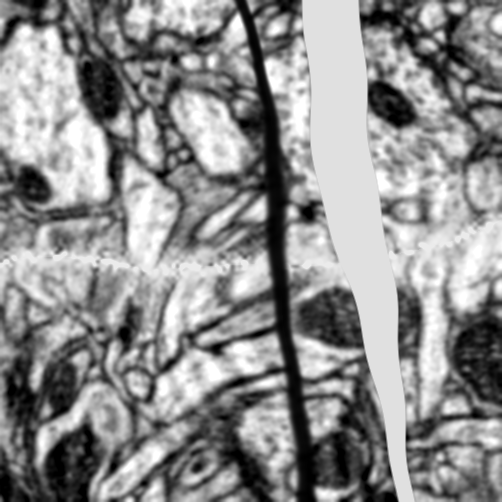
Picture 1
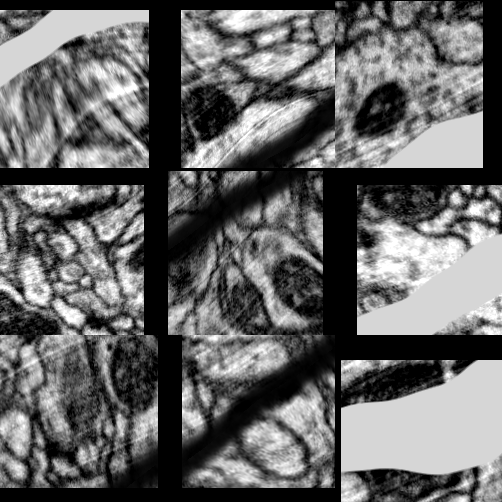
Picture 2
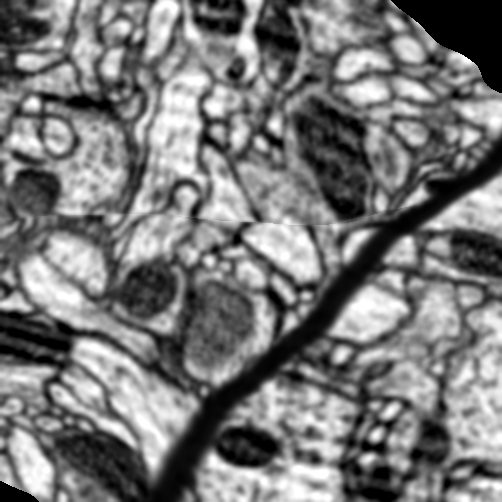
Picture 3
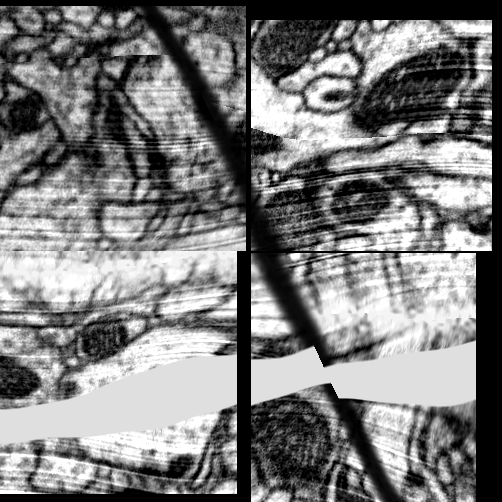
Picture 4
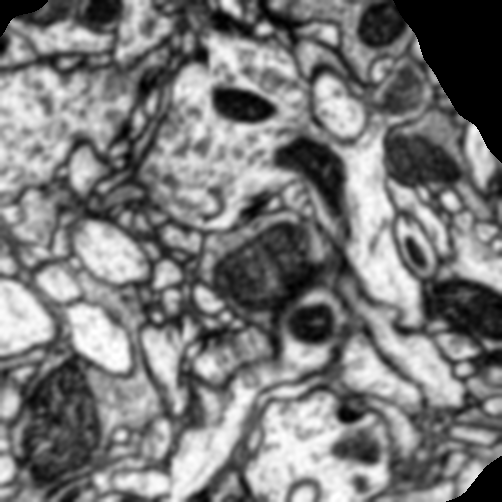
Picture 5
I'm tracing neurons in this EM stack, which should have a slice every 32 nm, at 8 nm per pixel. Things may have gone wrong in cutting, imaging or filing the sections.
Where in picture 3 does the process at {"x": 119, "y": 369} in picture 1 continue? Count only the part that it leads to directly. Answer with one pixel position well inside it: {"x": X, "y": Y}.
{"x": 239, "y": 127}

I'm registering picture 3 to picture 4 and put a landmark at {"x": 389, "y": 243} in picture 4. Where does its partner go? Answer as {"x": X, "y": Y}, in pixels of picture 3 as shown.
{"x": 162, "y": 230}

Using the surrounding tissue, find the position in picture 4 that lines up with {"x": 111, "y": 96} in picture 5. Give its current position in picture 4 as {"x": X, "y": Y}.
{"x": 96, "y": 162}

